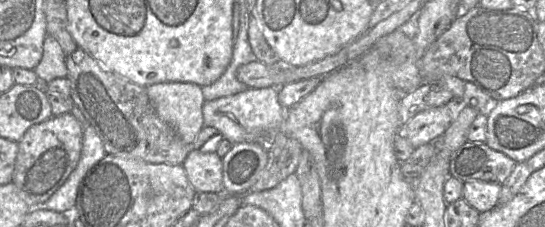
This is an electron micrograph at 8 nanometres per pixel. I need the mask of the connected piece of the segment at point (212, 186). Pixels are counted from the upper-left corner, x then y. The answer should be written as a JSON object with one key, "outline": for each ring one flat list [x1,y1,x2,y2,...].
{"outline":[[191,149,182,165,196,192,224,194,222,158,216,152]]}

